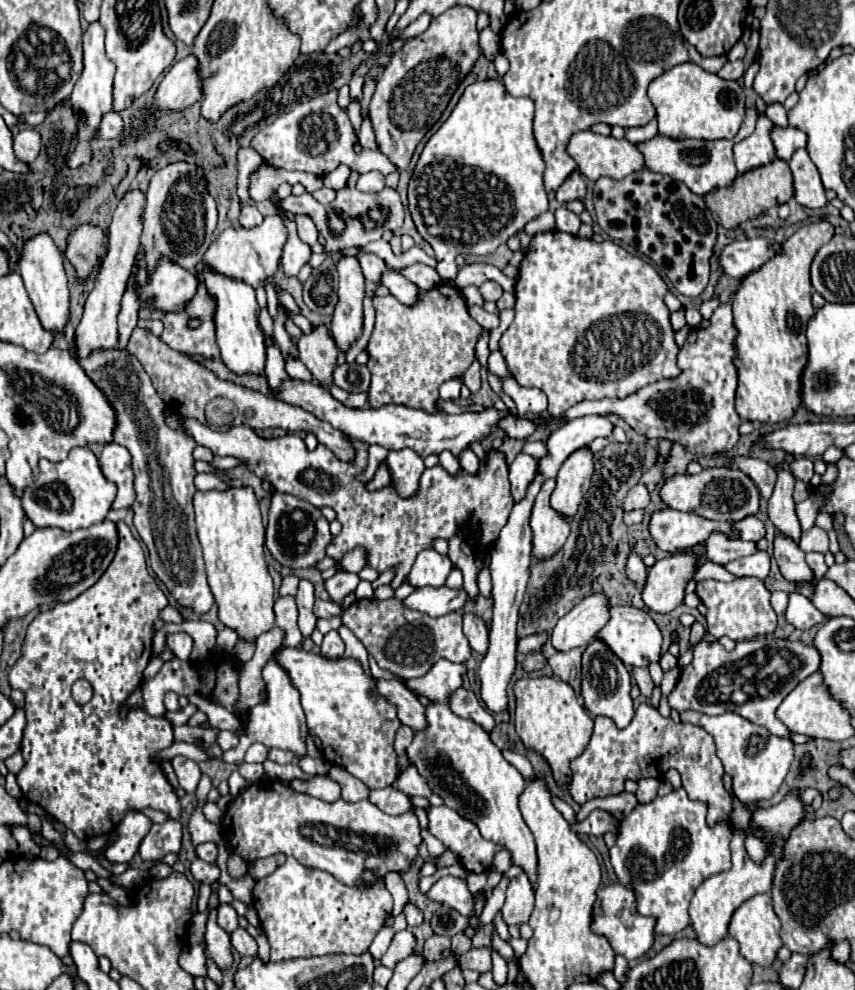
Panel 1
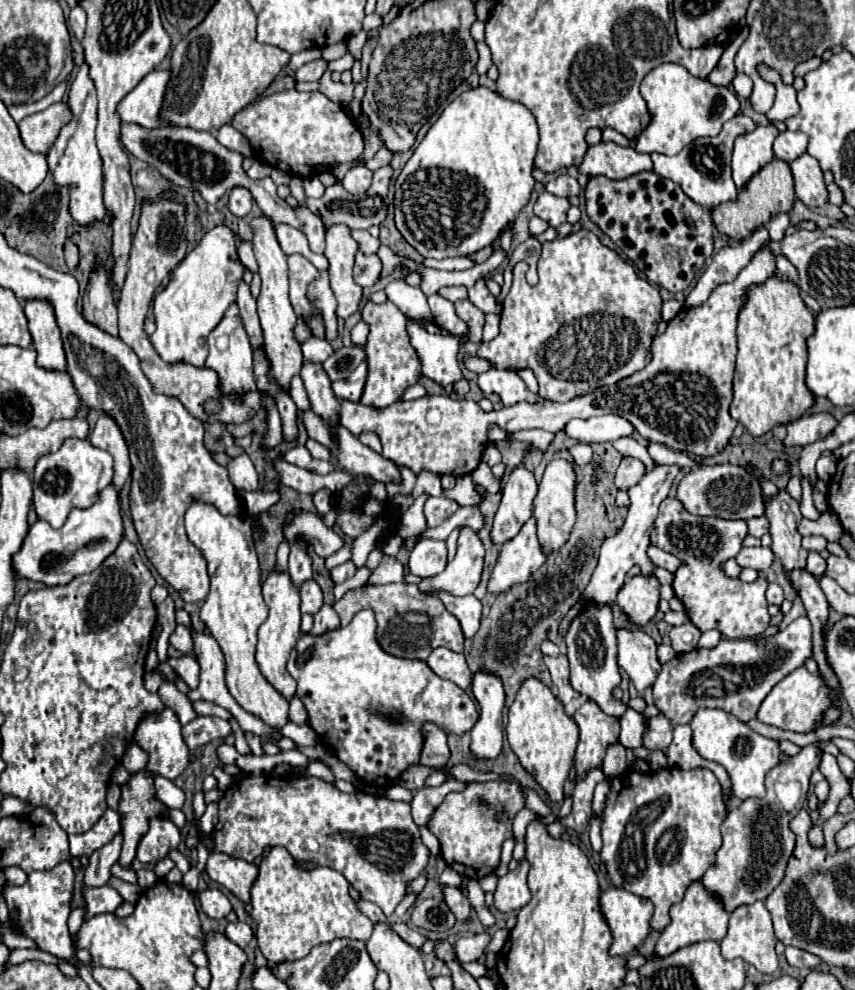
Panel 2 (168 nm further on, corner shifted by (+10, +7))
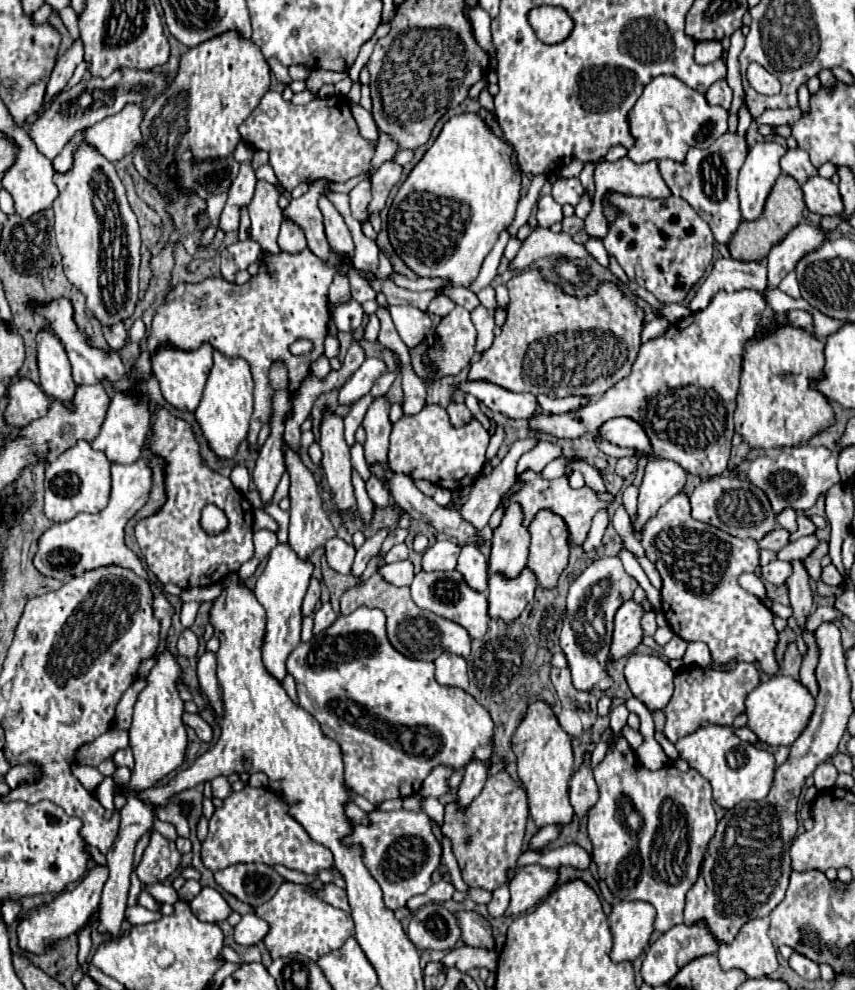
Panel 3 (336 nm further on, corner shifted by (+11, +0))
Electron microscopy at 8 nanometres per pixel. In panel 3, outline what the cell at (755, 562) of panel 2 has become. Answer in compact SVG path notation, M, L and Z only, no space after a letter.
M776 559L768 565L762 565L762 577L774 585L784 585L790 575L792 575L792 565L786 561Z

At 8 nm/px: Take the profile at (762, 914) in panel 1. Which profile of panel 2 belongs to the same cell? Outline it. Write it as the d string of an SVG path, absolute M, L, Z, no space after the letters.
M757 900L753 904L743 904L731 912L729 928L725 938L721 940L721 952L727 960L743 958L745 962L753 964L763 974L773 974L777 970L777 954L775 954L775 934L771 924L771 914L765 908L763 900Z

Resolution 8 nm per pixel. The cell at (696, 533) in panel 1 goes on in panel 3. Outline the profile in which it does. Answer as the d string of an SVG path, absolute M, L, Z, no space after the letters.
M684 491L674 495L666 505L662 505L658 513L646 521L640 535L642 535L640 543L644 547L646 557L656 565L662 577L662 611L670 629L684 641L706 643L712 653L714 665L748 661L748 663L758 663L760 671L764 671L766 675L776 675L778 673L778 661L776 661L778 631L774 629L774 615L758 597L750 595L738 585L738 577L742 573L756 571L756 567L760 565L758 543L752 543L752 539L736 539L712 525L692 519L690 499Z

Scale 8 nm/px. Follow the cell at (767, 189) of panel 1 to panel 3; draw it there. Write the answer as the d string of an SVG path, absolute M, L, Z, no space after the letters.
M780 175L780 179L776 181L776 187L772 189L772 195L768 197L768 203L764 207L764 215L760 219L756 219L756 223L740 223L740 227L736 229L736 235L732 237L732 243L728 243L728 249L732 253L734 259L738 261L762 261L768 257L768 251L780 243L802 219L804 219L804 193L802 187L798 185L796 179L792 179L790 175Z

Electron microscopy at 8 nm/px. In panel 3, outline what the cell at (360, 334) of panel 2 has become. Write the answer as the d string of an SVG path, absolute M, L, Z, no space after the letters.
M370 315L370 321L368 321L368 325L366 325L364 337L366 337L368 341L376 341L376 339L378 339L378 331L380 331L380 319L378 319L376 315Z

